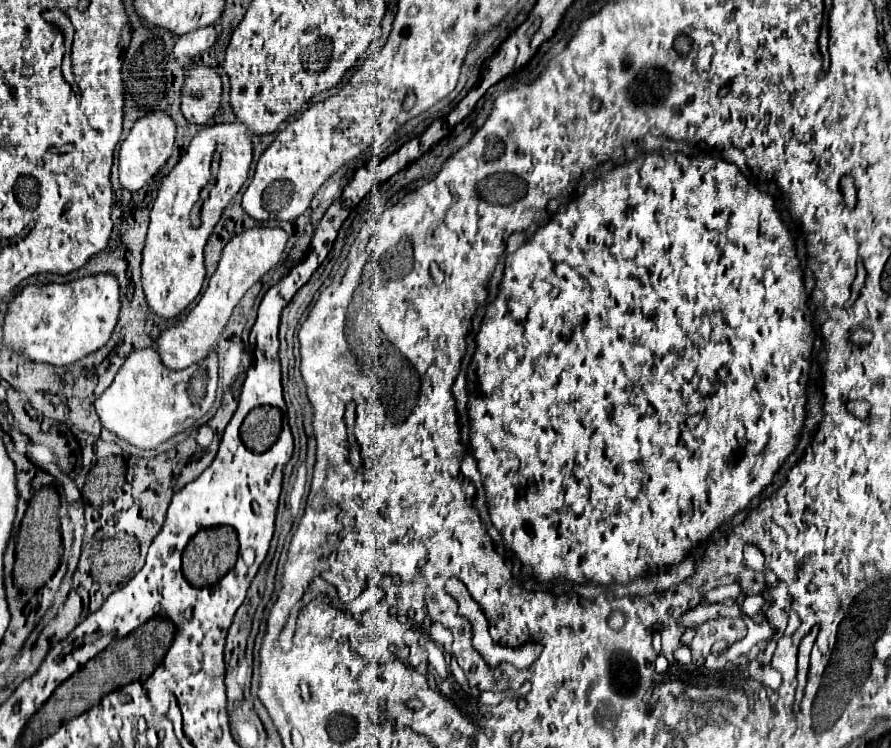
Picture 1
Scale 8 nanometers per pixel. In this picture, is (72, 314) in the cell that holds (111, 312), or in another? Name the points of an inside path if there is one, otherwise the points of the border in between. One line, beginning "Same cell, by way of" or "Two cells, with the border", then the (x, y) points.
Same cell, by way of (92, 311)

